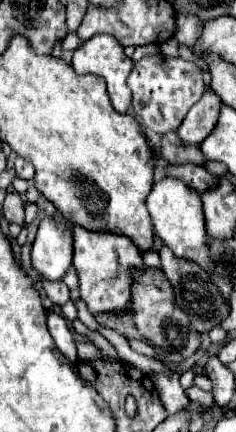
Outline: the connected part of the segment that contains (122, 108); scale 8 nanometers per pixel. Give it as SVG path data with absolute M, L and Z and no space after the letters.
M94 36L92 40L80 44L76 50L74 50L74 56L72 56L72 68L78 72L78 74L94 74L94 76L100 76L106 80L108 84L108 94L110 94L110 100L112 100L112 106L116 112L120 114L126 114L130 104L132 104L132 96L130 96L130 88L126 84L130 72L132 72L132 66L134 62L124 54L122 46L118 44L118 40L114 36Z

